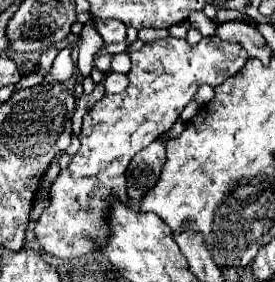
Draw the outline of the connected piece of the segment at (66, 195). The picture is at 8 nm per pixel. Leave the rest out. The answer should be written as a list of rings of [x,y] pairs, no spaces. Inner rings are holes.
[[[171,36],[145,44],[141,50],[131,52],[129,58],[129,86],[119,94],[105,94],[83,116],[81,148],[53,182],[51,202],[35,224],[35,240],[49,256],[73,260],[105,246],[111,236],[109,214],[113,198],[129,206],[125,170],[131,158],[175,124],[201,84],[219,86],[249,60],[239,44],[203,38],[199,44],[189,46],[185,38]]]

